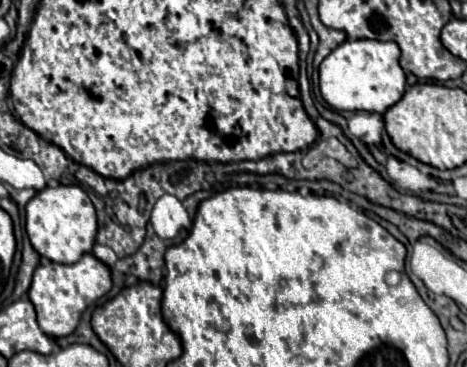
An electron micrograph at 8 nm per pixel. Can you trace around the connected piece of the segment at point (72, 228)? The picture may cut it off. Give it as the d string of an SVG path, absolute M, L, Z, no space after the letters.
M48 185L38 191L26 205L26 233L32 247L46 259L56 263L76 263L84 253L90 253L96 239L96 211L78 185Z

